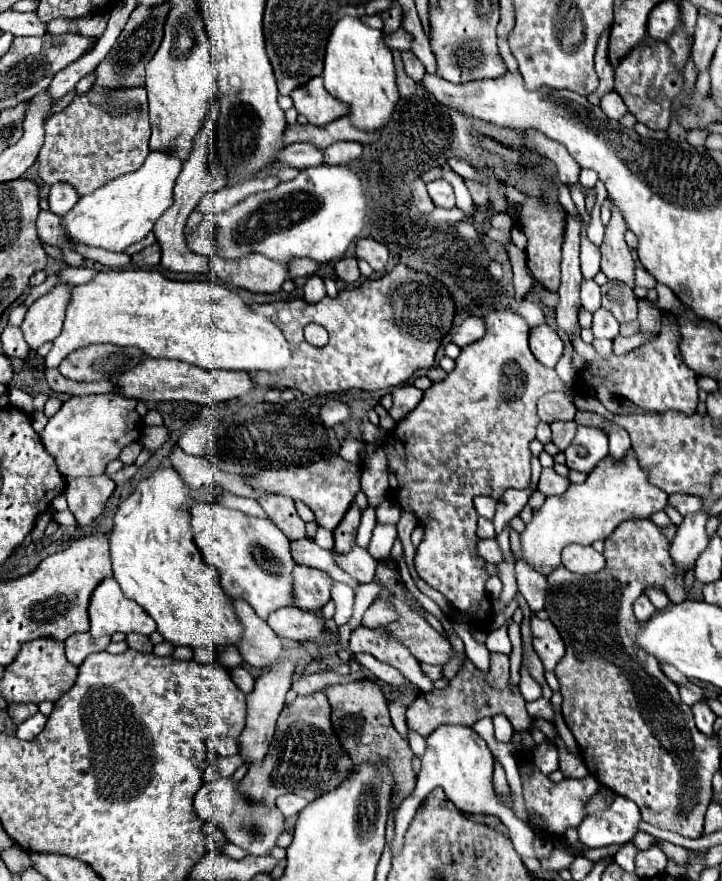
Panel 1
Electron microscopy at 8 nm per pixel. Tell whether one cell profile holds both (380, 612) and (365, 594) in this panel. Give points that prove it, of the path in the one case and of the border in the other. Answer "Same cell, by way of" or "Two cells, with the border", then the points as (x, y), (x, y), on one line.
Two cells, with the border (362, 626), (362, 619), (364, 618), (364, 613), (366, 613), (366, 611), (370, 608), (370, 605), (374, 603), (374, 599), (377, 598)

